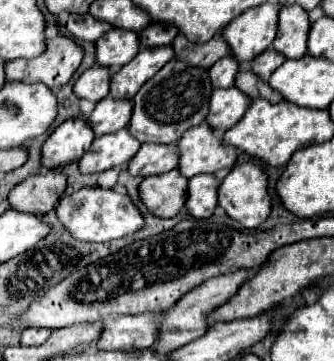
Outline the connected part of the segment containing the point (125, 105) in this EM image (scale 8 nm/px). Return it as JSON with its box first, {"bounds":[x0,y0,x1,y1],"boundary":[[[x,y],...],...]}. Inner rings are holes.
{"bounds":[87,95,133,135],"boundary":[[[109,95],[101,99],[87,119],[89,125],[93,127],[95,135],[105,135],[105,133],[115,133],[123,127],[129,125],[133,113],[133,101],[131,99],[111,99]]]}

